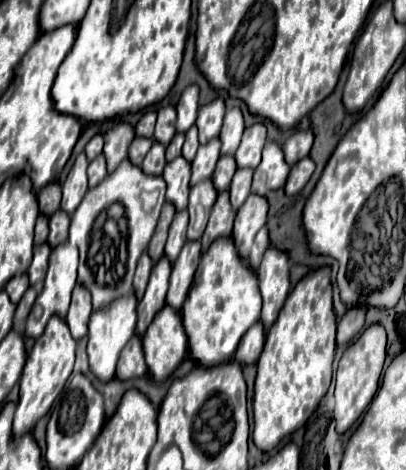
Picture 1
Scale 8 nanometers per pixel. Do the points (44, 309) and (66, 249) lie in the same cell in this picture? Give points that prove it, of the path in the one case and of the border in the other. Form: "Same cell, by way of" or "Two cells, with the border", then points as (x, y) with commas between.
Same cell, by way of (49, 275)

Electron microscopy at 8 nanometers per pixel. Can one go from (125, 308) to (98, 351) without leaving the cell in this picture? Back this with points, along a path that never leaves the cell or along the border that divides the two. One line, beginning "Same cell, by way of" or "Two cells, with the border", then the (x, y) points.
Same cell, by way of (115, 328)

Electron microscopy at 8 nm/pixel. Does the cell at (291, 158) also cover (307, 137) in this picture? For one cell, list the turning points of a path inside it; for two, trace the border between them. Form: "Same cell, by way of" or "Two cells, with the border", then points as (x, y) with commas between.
Same cell, by way of (292, 141)

